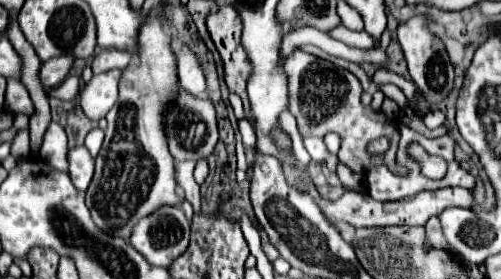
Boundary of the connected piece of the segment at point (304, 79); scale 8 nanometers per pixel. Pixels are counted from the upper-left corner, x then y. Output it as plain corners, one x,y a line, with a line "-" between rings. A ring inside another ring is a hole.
295,49
287,59
285,59
285,73
289,77
289,111
297,119
299,133
303,137
315,135
321,137
329,131
337,133
341,137
341,149
339,149
339,159
355,173
363,173
375,163
385,163
389,169
395,171
395,175
407,175
407,167
399,165
395,159
397,153
397,143
399,143
399,131
393,121
387,121
387,117
379,111
371,111
369,107
363,107
361,103
361,83
359,79
325,61
315,55
309,55
301,49
-
381,135
387,135
391,139
391,147
385,153
385,157
371,161
371,155
367,153
367,143
371,139
377,139

